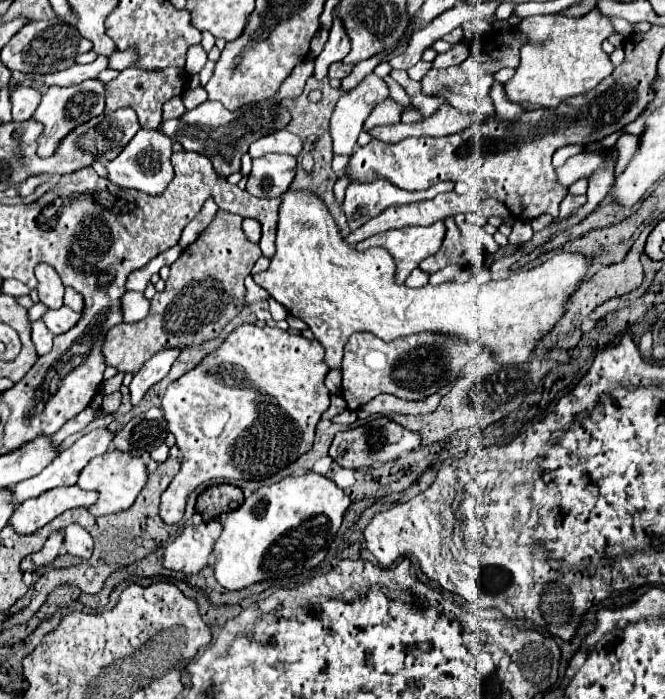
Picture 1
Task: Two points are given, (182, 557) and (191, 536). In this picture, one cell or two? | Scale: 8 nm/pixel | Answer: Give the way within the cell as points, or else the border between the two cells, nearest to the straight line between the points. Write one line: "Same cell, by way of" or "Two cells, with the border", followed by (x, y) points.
Same cell, by way of (179, 544)

